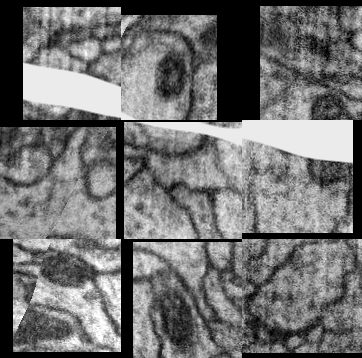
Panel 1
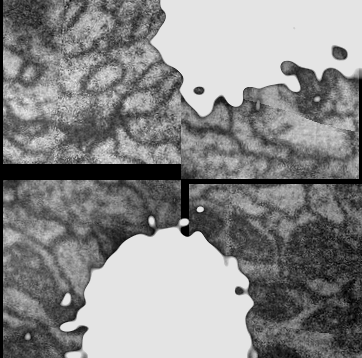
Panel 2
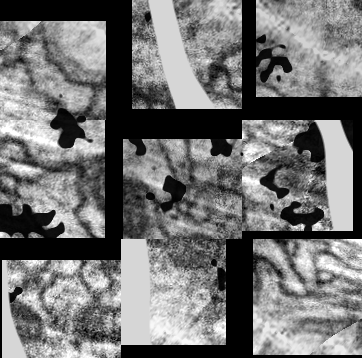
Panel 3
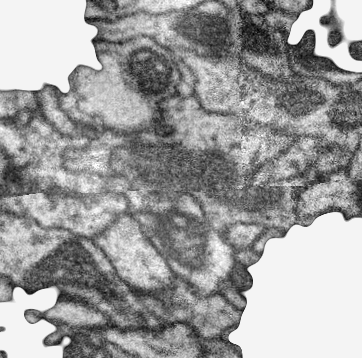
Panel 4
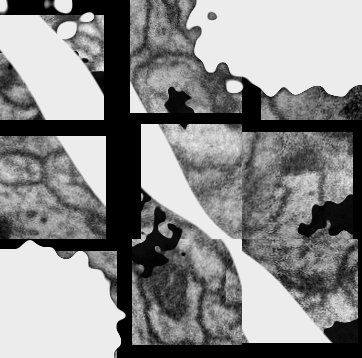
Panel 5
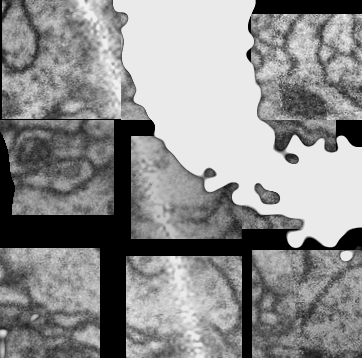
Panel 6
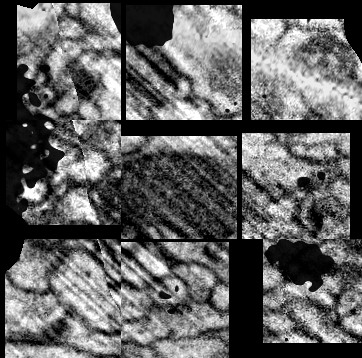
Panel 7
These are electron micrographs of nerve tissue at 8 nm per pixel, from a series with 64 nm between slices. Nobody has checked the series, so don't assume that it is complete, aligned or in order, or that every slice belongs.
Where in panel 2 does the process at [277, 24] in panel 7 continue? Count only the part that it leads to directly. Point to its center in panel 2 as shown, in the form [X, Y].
[290, 197]

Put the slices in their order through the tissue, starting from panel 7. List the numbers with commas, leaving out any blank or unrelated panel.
7, 4, 2, 5, 3, 6, 1

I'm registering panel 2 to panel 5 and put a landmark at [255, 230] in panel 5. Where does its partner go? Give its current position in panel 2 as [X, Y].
[51, 39]

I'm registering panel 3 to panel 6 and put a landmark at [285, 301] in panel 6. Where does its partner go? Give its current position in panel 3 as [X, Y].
[207, 188]

